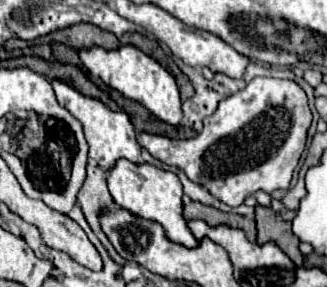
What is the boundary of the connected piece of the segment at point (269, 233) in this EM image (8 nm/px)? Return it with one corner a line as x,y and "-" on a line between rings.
256,207
256,225
258,225
258,245
268,243
270,239
298,265
302,267
304,255
298,249
298,237
290,231
290,223
286,223
276,211
270,207

